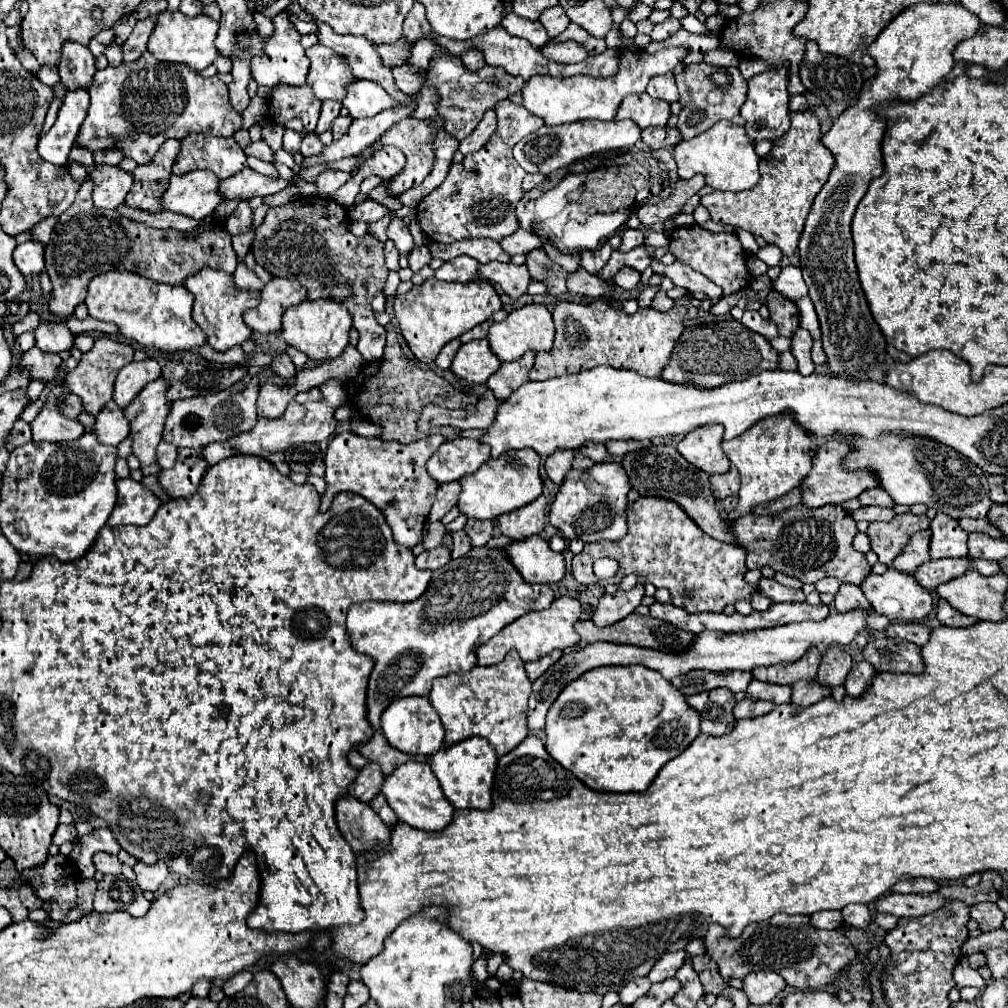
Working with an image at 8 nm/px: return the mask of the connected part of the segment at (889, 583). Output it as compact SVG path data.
M888 568L884 574L870 574L870 578L866 578L866 582L862 582L862 592L864 596L870 600L872 608L878 612L878 614L884 614L890 618L890 622L920 622L922 618L926 618L932 608L934 608L934 602L932 602L932 596L926 588L922 588L914 576L910 574L902 574L900 570L894 570L894 568Z

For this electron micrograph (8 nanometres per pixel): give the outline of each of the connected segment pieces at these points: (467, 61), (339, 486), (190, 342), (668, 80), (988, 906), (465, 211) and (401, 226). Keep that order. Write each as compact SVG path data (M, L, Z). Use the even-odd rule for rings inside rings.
M468 50L468 52L464 52L460 58L462 58L462 64L464 64L468 70L478 70L478 68L482 68L482 66L486 64L486 60L484 60L484 56L482 56L480 50Z
M342 432L332 438L328 444L324 462L326 462L326 492L322 496L320 510L326 512L338 492L354 492L372 502L386 518L392 528L394 542L414 548L422 542L422 528L432 508L438 482L426 472L428 458L444 442L444 436L432 434L414 444L384 442L380 438L364 438L354 432Z
M112 270L90 282L84 304L88 308L88 316L102 322L114 322L124 338L144 348L172 354L188 352L206 344L206 334L202 334L198 324L192 320L192 302L194 296L184 286L160 284L134 272Z
M662 74L662 76L654 76L646 88L646 92L654 98L666 100L666 102L676 102L678 100L678 88L674 82L674 74Z
M982 902L970 908L970 918L980 924L982 932L990 932L1002 928L1004 912L994 902Z
M510 100L498 102L494 110L498 112L498 128L486 146L466 156L462 164L452 164L446 180L428 196L424 196L416 206L418 222L432 242L452 244L456 240L472 238L490 238L500 242L520 228L516 218L516 204L524 196L522 178L526 172L514 160L512 148L526 134L538 130L544 122L542 118L530 114L524 106L516 106Z
M394 218L390 222L390 226L388 226L388 238L396 244L396 248L398 248L400 254L408 254L414 248L412 234L410 234L408 226L400 218Z

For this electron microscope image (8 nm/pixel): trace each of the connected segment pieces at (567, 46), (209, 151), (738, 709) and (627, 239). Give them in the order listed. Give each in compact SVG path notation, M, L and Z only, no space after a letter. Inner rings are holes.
M550 42L542 48L542 54L548 58L548 60L554 60L554 62L560 62L560 64L574 64L574 62L582 62L588 52L582 44L578 42Z
M188 134L180 142L180 154L174 162L174 174L192 170L212 170L220 180L238 174L246 166L246 154L234 138L208 134Z
M744 698L734 706L734 718L742 720L742 718L756 718L762 716L770 710L774 710L774 702L760 702L760 700L752 700L752 698Z
M624 230L622 234L622 244L620 244L620 252L630 252L636 246L644 244L644 234L642 230Z

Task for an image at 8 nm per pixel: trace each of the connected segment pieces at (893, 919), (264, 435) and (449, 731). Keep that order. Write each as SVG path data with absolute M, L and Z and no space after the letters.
M876 914L876 918L874 918L874 922L878 924L878 926L882 926L886 932L888 930L892 930L896 924L898 924L898 916L892 916L892 914Z
M326 380L322 384L322 396L324 398L318 400L318 402L304 402L304 404L290 402L286 412L280 418L274 418L274 420L260 418L258 424L250 432L238 434L238 436L226 440L226 442L212 442L212 444L208 444L202 450L206 462L210 466L214 466L220 460L224 460L228 456L234 456L234 454L254 454L254 456L270 460L284 476L288 476L290 468L284 462L284 450L290 444L294 444L294 442L322 442L322 440L328 440L334 434L334 430L336 430L334 410L346 402L346 388L338 380Z
M510 650L500 664L474 666L462 674L436 678L428 700L446 728L446 746L452 746L470 736L482 736L496 748L498 756L504 756L528 736L526 702L530 692L532 684L526 676L524 662L516 650Z

